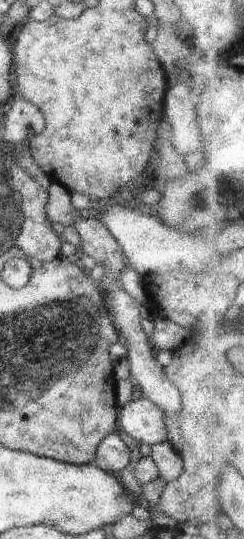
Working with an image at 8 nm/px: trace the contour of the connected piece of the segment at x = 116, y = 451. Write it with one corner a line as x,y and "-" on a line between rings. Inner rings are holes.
115,432
105,436
97,447
97,456
93,464
105,472
118,475
131,462
131,451
127,444

